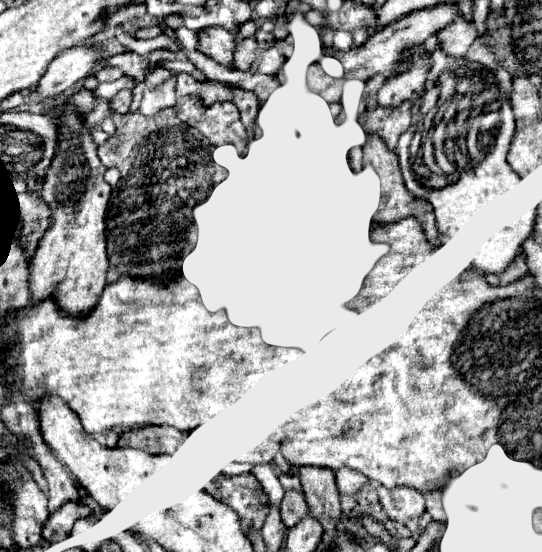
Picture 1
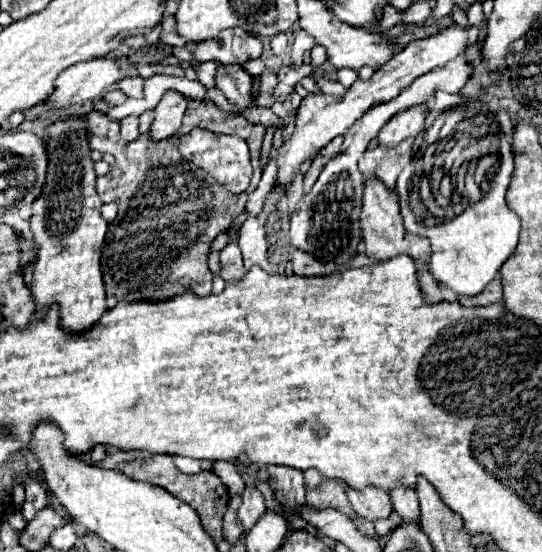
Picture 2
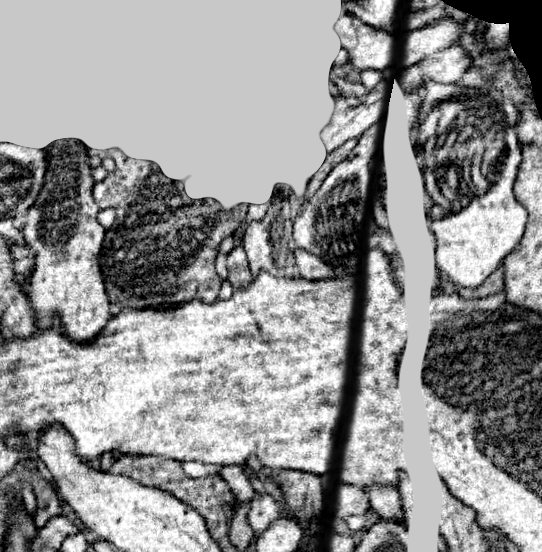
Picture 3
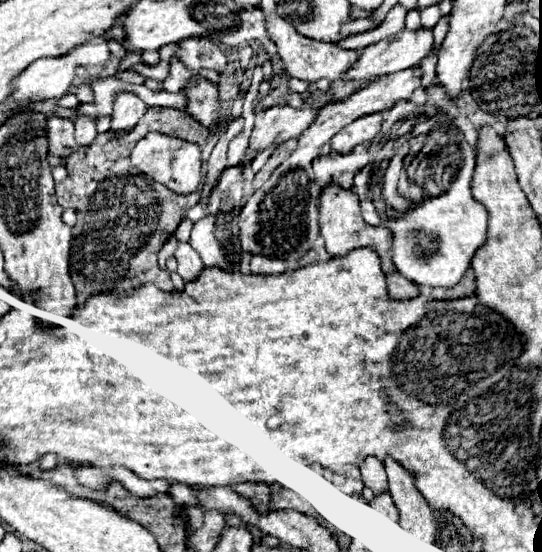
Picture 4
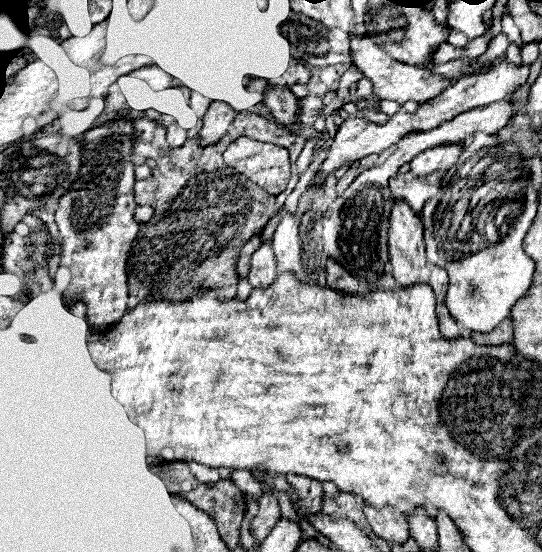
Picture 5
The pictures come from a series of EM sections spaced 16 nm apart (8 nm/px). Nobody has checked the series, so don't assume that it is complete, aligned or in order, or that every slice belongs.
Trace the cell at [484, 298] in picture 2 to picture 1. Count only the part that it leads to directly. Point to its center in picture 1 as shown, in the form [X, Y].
[518, 269]

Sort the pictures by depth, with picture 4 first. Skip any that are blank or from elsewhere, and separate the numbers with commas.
4, 5, 2, 3, 1

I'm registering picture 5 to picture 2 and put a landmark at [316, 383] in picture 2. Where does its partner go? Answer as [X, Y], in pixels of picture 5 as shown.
[345, 405]

